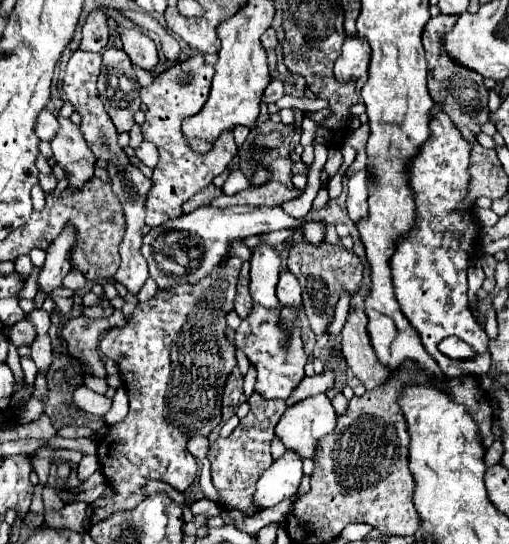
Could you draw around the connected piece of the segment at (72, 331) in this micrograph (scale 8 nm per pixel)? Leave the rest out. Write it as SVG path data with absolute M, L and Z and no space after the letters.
M115 310L109 318L89 319L85 316L69 318L61 328L61 338L67 344L67 354L71 354L79 364L89 364L93 376L105 378L105 366L99 360L99 336L109 328L123 328L127 318L121 310Z

